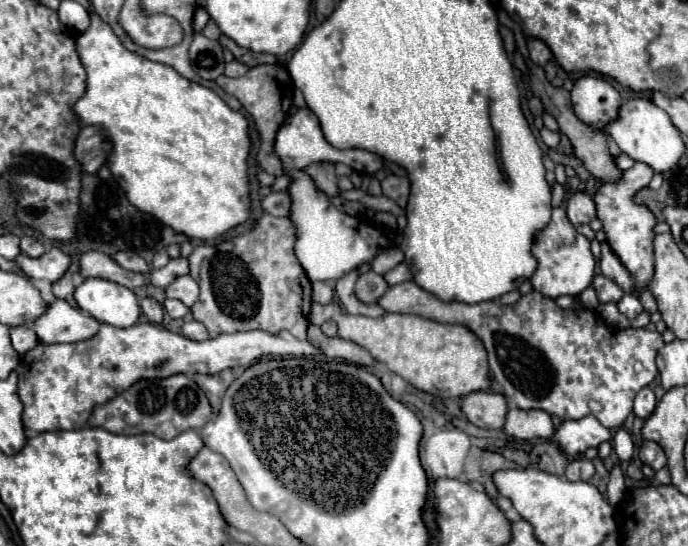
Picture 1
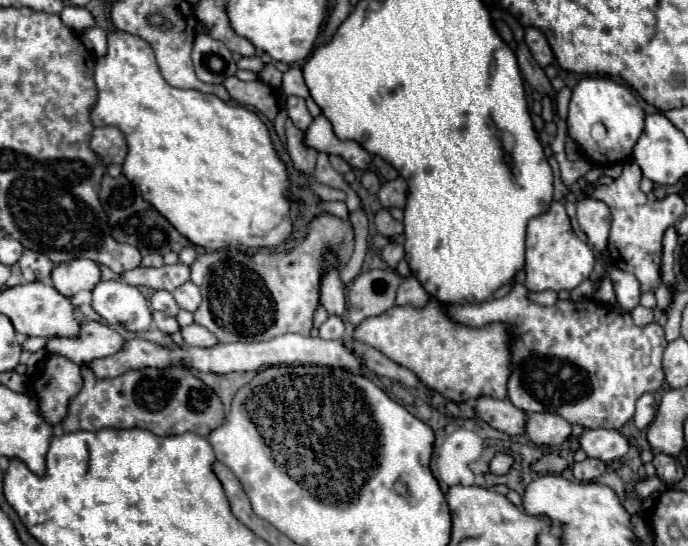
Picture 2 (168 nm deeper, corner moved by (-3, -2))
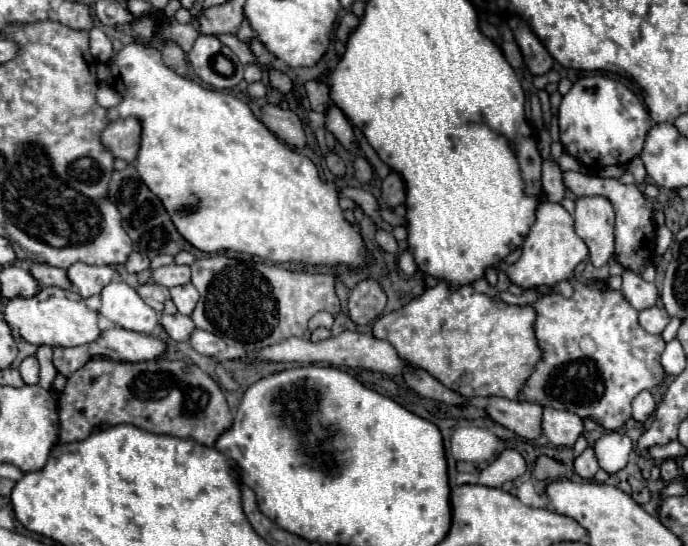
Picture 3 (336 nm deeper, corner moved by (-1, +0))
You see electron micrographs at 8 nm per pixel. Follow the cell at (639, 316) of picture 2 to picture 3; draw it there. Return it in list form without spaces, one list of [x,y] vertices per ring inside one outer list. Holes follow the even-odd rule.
[[[652,306],[648,310],[642,310],[640,312],[640,326],[650,332],[650,334],[662,334],[662,330],[668,326],[670,322],[670,316],[666,314],[664,308],[658,308],[658,306]]]

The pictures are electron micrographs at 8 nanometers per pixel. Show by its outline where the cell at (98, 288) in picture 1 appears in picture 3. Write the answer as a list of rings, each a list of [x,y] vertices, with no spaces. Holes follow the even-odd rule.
[[[114,280],[108,286],[104,286],[100,298],[102,298],[100,314],[126,330],[150,334],[160,320],[158,312],[152,310],[138,296],[138,292],[122,280]]]

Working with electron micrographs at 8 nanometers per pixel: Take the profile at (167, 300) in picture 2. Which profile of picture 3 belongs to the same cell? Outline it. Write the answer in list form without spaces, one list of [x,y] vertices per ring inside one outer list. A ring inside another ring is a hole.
[[[142,284],[138,286],[138,296],[152,306],[156,312],[162,312],[164,302],[170,298],[170,292],[166,286],[158,286],[158,284]]]

